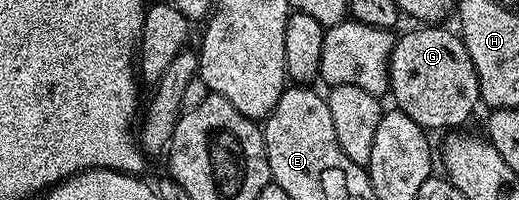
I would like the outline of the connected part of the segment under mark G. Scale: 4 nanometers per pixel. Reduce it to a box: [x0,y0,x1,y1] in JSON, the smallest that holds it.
[389,25,481,132]

